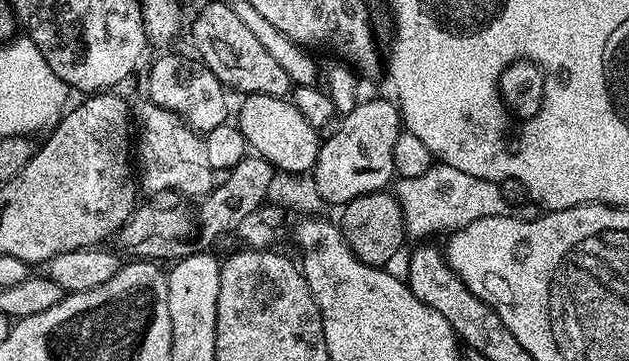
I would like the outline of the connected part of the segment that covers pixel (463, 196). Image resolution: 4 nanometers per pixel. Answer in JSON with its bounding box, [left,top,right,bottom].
[394,163,514,239]

